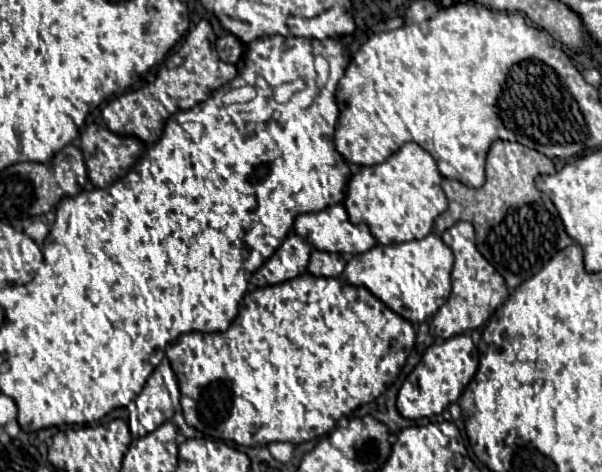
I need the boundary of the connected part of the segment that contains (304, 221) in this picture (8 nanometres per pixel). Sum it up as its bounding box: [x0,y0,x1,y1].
[294,204,376,256]

